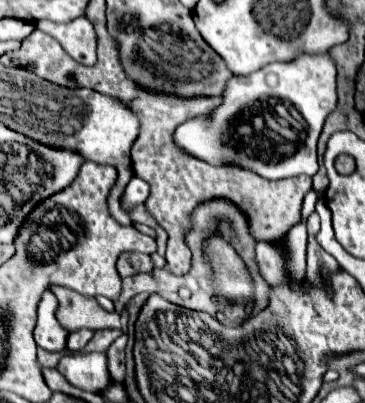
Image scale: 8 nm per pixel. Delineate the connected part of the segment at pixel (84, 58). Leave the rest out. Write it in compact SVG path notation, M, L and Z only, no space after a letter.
M80 16L68 24L56 24L52 20L40 20L40 30L60 42L60 46L80 64L90 64L96 58L96 32L92 24Z

